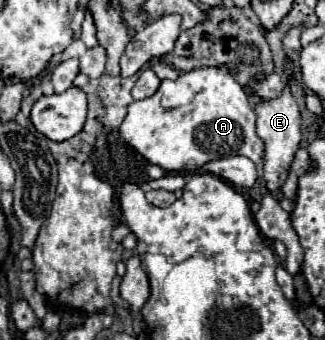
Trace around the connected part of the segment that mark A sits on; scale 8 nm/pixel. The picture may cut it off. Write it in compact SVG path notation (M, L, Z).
M228 67L194 69L188 73L180 73L176 81L164 79L152 97L128 105L128 113L120 125L120 137L146 161L160 165L164 171L196 171L210 161L230 155L248 157L258 169L263 163L264 145L256 135L256 113L248 101L248 95L234 81Z

